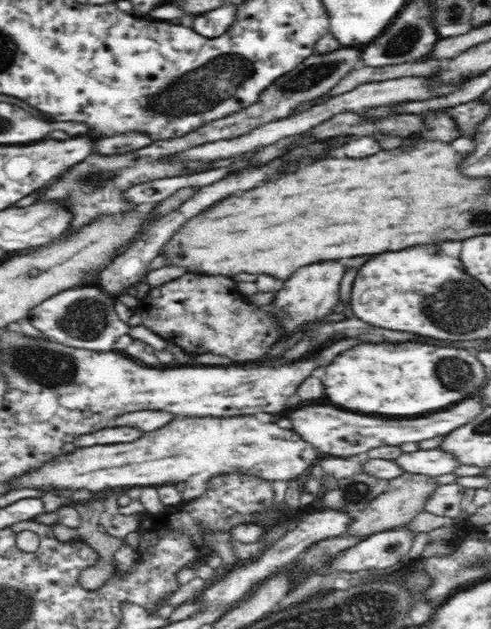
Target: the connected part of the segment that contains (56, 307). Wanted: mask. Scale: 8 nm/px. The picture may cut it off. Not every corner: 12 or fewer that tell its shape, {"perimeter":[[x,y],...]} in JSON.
{"perimeter":[[92,283],[40,302],[26,318],[65,346],[114,350],[129,334],[165,348],[146,326],[129,327],[115,298]]}

